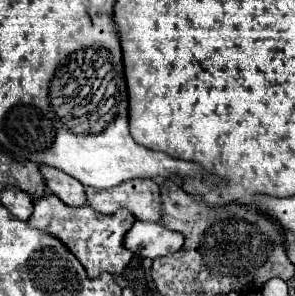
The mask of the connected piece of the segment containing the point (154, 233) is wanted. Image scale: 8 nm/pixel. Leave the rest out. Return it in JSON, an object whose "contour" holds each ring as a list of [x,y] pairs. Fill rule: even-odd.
{"contour":[[[135,221],[125,235],[125,247],[149,259],[179,251],[183,247],[183,241],[185,237],[181,237],[181,233],[173,233],[165,229],[161,223],[145,221]]]}

